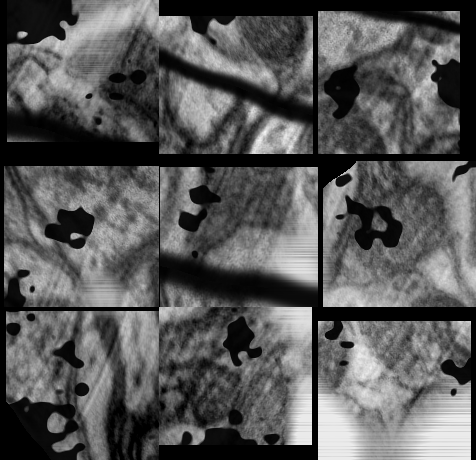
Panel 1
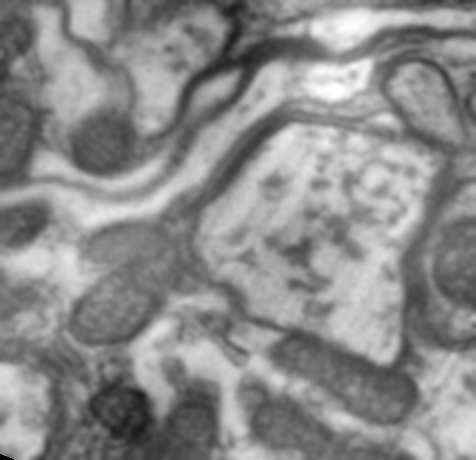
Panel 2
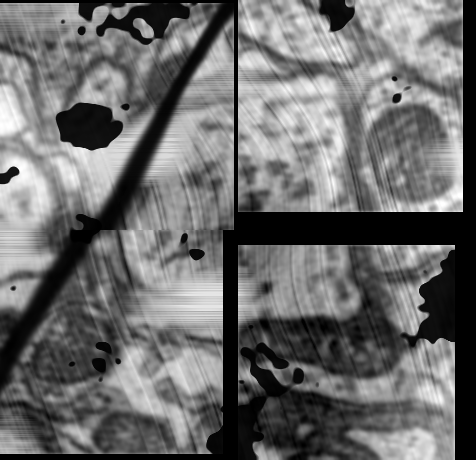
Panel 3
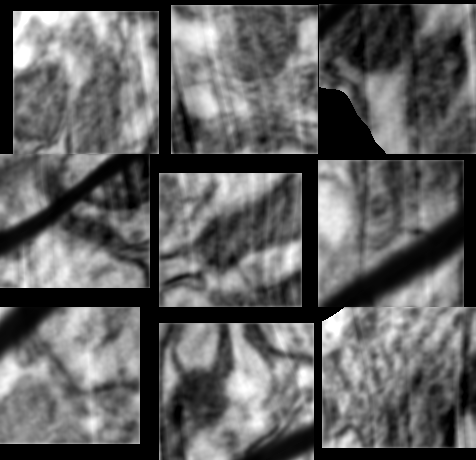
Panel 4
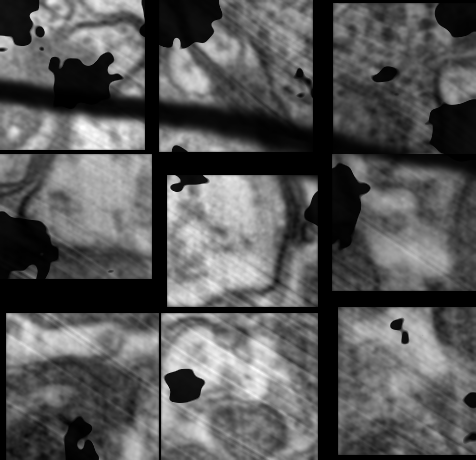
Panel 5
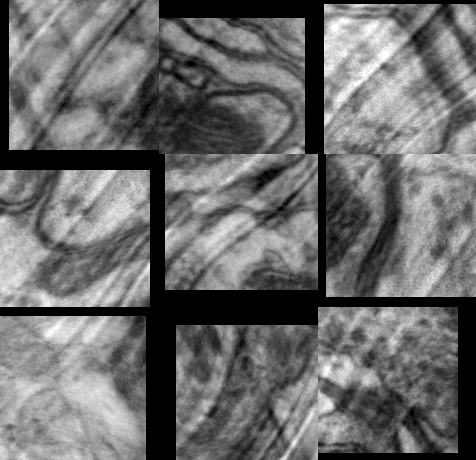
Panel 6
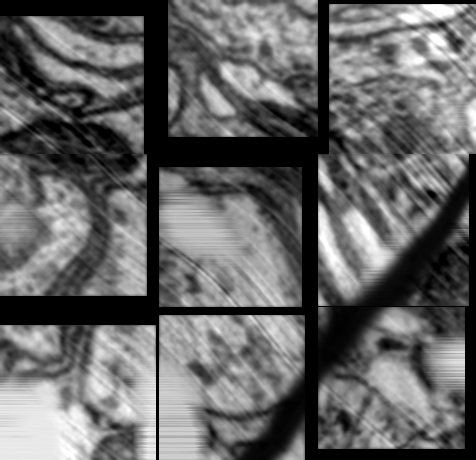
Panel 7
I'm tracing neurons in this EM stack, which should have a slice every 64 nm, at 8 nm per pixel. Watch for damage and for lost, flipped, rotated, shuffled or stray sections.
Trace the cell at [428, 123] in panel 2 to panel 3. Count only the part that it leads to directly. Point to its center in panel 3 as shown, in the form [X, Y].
[295, 33]

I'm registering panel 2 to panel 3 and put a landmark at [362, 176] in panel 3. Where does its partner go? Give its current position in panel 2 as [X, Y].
[417, 264]

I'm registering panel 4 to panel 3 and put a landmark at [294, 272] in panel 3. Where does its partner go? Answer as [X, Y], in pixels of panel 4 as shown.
[68, 277]

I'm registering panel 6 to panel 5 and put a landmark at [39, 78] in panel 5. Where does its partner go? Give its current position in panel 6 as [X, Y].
[186, 145]

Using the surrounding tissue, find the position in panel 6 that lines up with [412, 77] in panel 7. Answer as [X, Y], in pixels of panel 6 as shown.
[218, 391]

